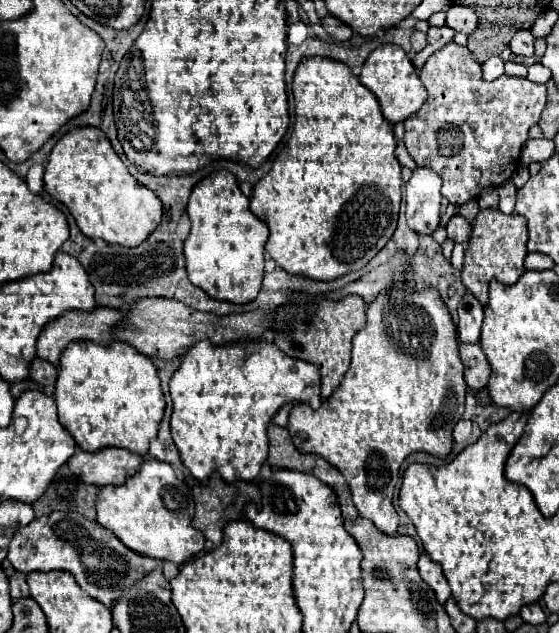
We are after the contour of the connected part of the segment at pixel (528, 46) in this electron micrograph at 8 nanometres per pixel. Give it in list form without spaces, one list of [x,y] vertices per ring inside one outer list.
[[[519,29],[519,31],[513,35],[511,43],[509,43],[509,47],[511,47],[513,53],[525,55],[525,57],[531,57],[531,55],[533,55],[533,49],[535,49],[533,45],[535,45],[535,37],[533,37],[531,29]]]

